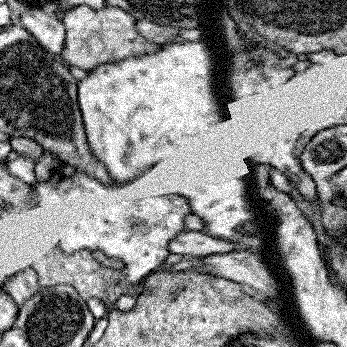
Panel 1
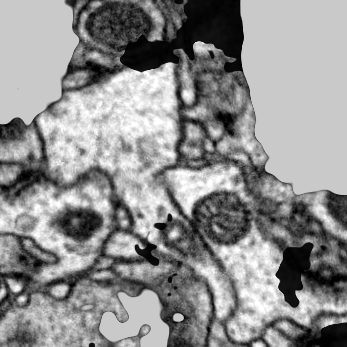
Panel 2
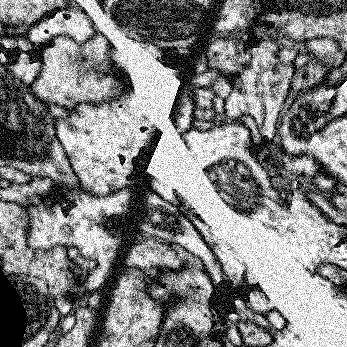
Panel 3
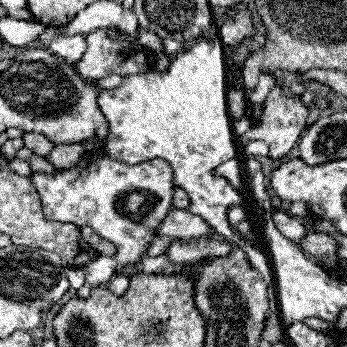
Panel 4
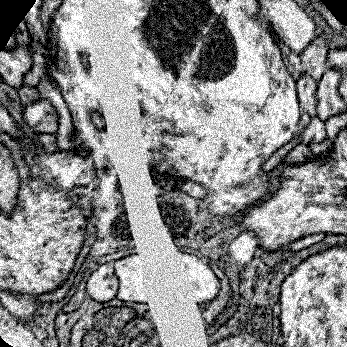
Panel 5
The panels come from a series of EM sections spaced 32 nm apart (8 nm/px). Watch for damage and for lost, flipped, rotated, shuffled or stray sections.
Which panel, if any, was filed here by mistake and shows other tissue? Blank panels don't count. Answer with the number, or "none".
5

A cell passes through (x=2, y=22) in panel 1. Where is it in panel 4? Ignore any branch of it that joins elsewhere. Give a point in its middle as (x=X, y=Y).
(x=18, y=33)

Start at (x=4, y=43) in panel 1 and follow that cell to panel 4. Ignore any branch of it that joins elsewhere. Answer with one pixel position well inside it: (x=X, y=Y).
(x=32, y=91)

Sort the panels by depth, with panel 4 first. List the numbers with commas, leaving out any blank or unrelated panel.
4, 2, 3, 1

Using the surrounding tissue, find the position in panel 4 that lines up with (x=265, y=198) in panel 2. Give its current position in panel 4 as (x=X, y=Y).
(x=282, y=194)

